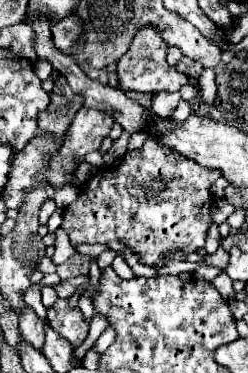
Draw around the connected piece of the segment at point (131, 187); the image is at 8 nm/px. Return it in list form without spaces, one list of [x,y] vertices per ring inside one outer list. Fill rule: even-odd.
[[[146,139],[142,149],[126,151],[116,167],[98,169],[94,177],[82,185],[78,199],[64,209],[60,227],[68,233],[72,245],[126,241],[136,249],[140,263],[144,265],[158,263],[160,255],[166,251],[194,253],[204,247],[208,227],[212,225],[210,187],[218,177],[222,177],[220,171],[202,167],[196,161],[188,161],[182,155],[176,155],[176,151],[160,145],[156,139]]]

